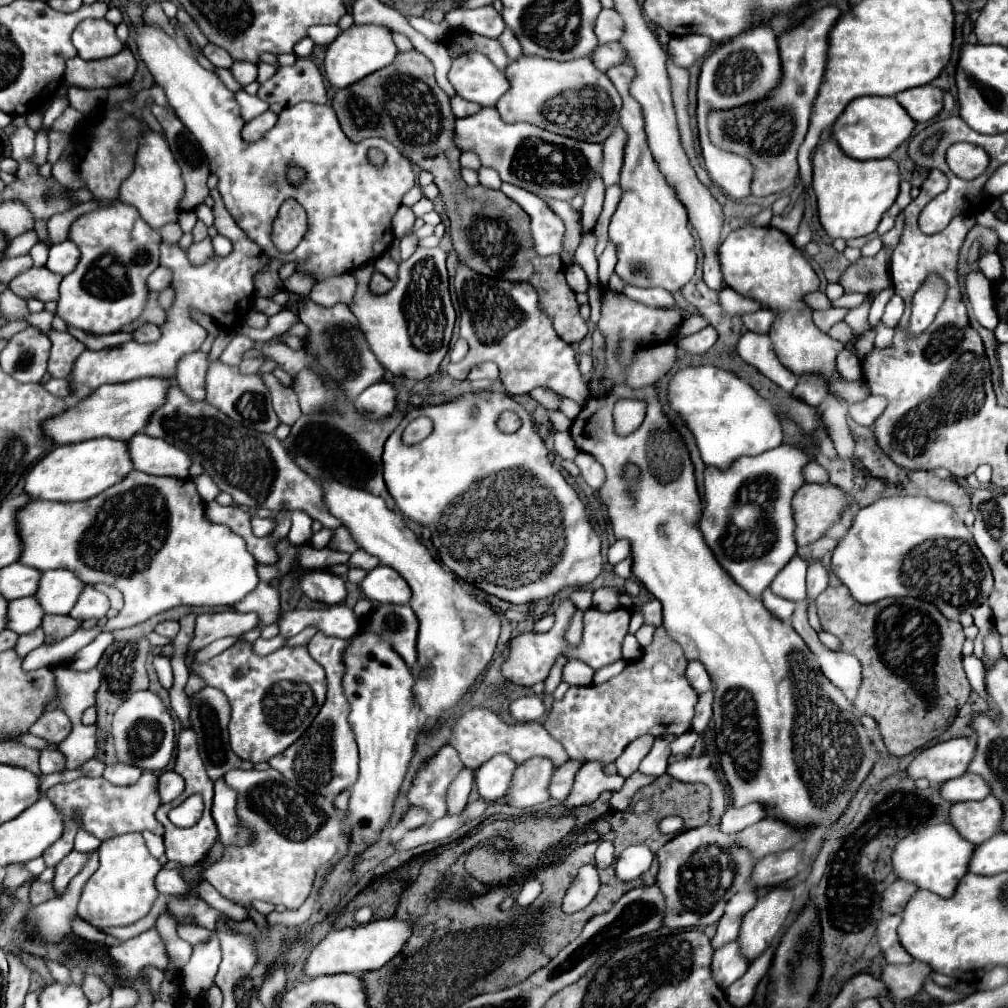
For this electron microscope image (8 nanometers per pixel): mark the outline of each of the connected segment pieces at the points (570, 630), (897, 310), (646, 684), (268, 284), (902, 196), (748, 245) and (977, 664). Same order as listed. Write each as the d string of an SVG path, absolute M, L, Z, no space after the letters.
M575 611L575 615L571 617L571 623L565 631L565 641L573 647L577 647L581 643L581 637L583 637L583 613L581 611Z
M893 295L893 297L889 299L889 303L887 303L887 307L885 307L885 313L883 313L881 323L883 323L885 327L895 327L895 325L899 323L901 315L903 315L903 299L897 297L897 295Z
M657 627L653 643L643 649L643 657L627 663L627 667L623 669L621 675L617 675L601 685L569 687L563 701L553 703L543 727L549 731L551 737L555 737L565 747L565 751L571 755L571 759L577 759L581 763L597 761L601 765L613 763L621 755L621 751L641 735L661 737L665 733L665 735L679 737L689 731L691 719L693 719L693 705L697 703L697 693L693 693L693 689L685 677L685 665L687 665L687 659L683 655L681 647L667 637L665 627Z
M271 259L271 271L265 271L265 273L259 273L257 277L255 277L255 295L257 297L267 297L267 299L271 299L275 293L279 293L279 291L283 291L285 289L285 285L281 283L281 279L277 277L277 271L279 271L279 267L281 267L281 263L277 261L277 259Z
M901 181L901 185L899 185L899 195L897 195L893 207L889 209L889 213L891 213L893 217L897 217L897 215L911 203L911 195L909 195L909 191L911 191L911 185L909 185L907 181Z
M741 227L737 231L731 231L729 237L721 243L719 261L725 283L731 289L739 291L745 297L753 297L781 313L781 317L773 323L773 329L769 331L773 349L781 365L785 365L797 377L805 373L829 375L829 393L847 403L859 403L871 395L865 379L847 381L839 375L835 357L843 349L843 343L833 341L811 321L811 309L803 303L803 295L819 289L819 277L811 269L807 257L793 247L789 235L777 231L775 227Z
M969 655L969 657L963 657L963 667L965 667L967 679L969 679L973 691L977 691L979 695L983 695L989 701L989 697L985 693L985 685L983 685L983 663L975 655Z

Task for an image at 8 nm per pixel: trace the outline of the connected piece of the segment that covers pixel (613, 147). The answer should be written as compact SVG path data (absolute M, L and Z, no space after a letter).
M619 127L603 141L603 165L601 165L601 177L605 177L605 185L613 185L619 181L619 173L623 167L623 155L625 155L625 143L627 133Z

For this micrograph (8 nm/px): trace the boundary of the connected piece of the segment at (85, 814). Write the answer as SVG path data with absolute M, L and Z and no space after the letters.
M143 771L141 779L129 787L111 785L103 777L79 777L71 783L59 783L47 791L47 799L57 807L63 815L63 835L51 847L45 849L43 859L47 865L57 865L69 851L74 849L77 831L83 827L97 839L105 841L123 833L143 833L151 831L155 835L163 835L163 825L155 819L155 811L161 805L157 793L157 775L151 771Z

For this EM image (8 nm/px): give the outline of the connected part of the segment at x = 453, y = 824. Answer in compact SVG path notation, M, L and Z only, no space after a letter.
M445 815L437 821L431 821L431 823L425 823L421 827L413 829L413 831L407 831L399 841L393 843L393 847L397 851L407 851L407 849L419 847L423 843L445 839L459 827L461 827L461 817L459 815Z

